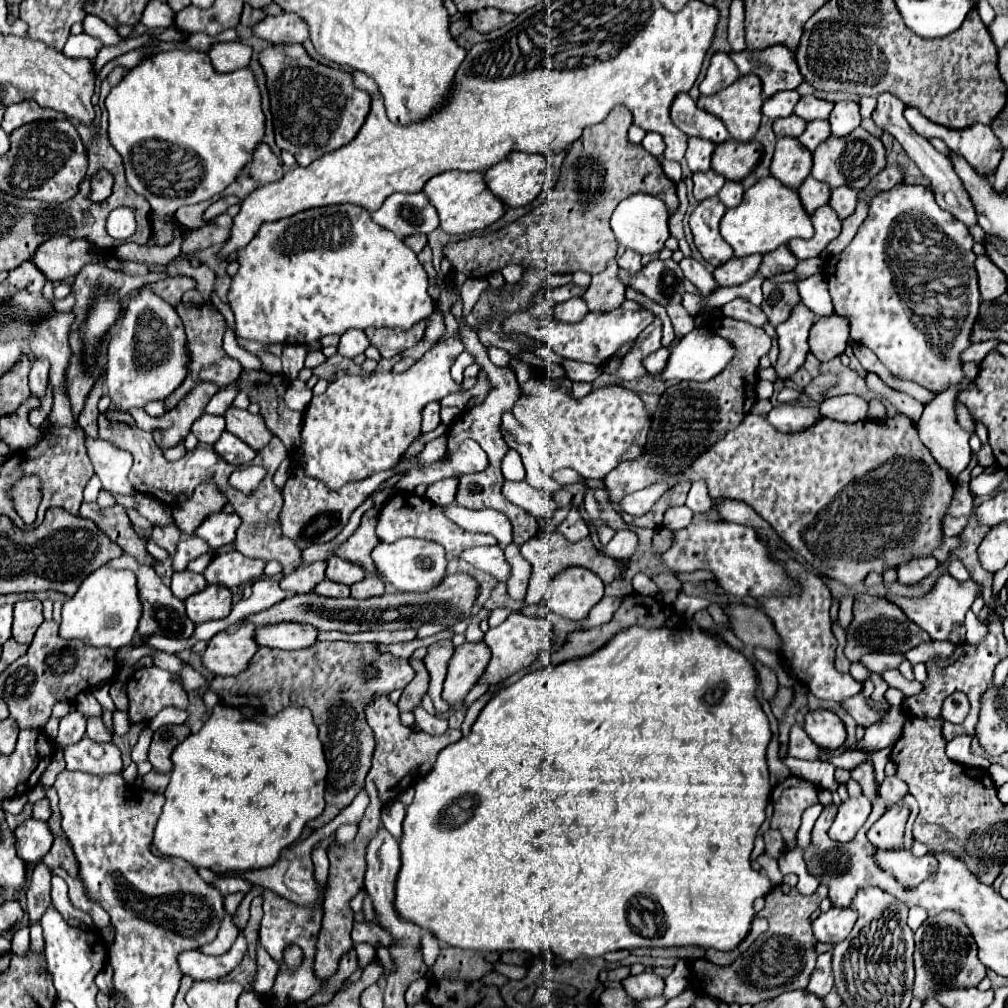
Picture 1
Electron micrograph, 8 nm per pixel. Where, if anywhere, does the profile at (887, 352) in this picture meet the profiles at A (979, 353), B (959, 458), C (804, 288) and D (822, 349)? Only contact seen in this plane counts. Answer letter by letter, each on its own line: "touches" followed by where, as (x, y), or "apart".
A: touches (960, 352)
B: touches (947, 387)
C: touches (828, 291)
D: touches (848, 323)

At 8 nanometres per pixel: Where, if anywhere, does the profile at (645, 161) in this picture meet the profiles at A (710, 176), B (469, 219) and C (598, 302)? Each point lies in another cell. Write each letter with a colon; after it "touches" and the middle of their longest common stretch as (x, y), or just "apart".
A: apart
B: touches (469, 234)
C: touches (604, 268)

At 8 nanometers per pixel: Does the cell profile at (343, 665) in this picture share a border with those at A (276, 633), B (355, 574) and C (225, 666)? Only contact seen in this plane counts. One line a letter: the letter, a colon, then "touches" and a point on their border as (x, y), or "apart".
A: touches (286, 649)
B: apart
C: touches (242, 670)

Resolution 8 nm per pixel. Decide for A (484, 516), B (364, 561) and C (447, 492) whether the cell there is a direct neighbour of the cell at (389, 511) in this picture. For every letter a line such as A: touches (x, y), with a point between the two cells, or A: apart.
A: touches (467, 530)
B: touches (376, 526)
C: touches (432, 502)

